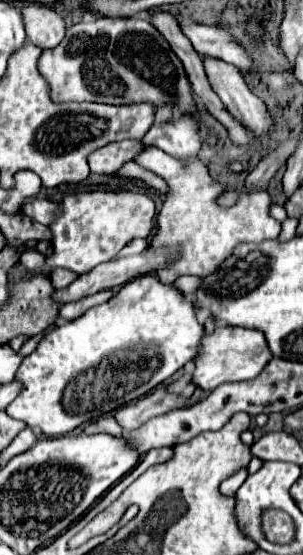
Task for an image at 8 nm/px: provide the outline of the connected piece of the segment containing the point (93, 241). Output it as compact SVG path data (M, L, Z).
M101 189L99 191L79 191L79 193L65 195L59 201L59 215L49 225L49 229L53 233L53 239L51 239L53 253L45 257L43 267L33 269L29 273L51 277L51 271L57 267L75 269L75 271L91 271L95 265L113 259L131 239L149 237L153 233L153 229L155 229L155 203L145 193L131 191L131 189L123 189L123 191L101 191Z

